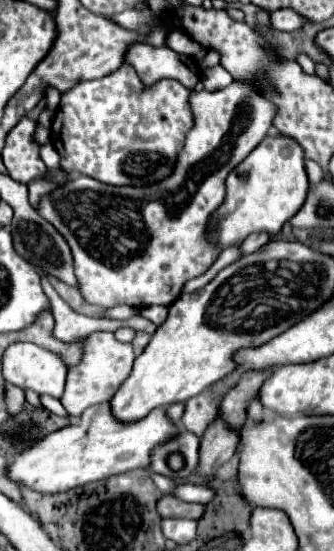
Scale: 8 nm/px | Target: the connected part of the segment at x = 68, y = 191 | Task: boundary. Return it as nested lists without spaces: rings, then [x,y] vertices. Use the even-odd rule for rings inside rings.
[[[237,81],[217,93],[191,93],[189,107],[193,111],[193,127],[185,135],[185,145],[177,153],[171,175],[161,179],[161,183],[157,181],[149,187],[115,187],[91,177],[79,177],[41,199],[37,211],[69,243],[79,291],[87,303],[103,309],[115,305],[131,305],[135,309],[151,305],[167,307],[181,295],[181,289],[189,279],[203,275],[219,257],[221,247],[205,237],[207,221],[225,201],[227,175],[265,139],[275,107],[273,103],[267,103],[251,83]]]

